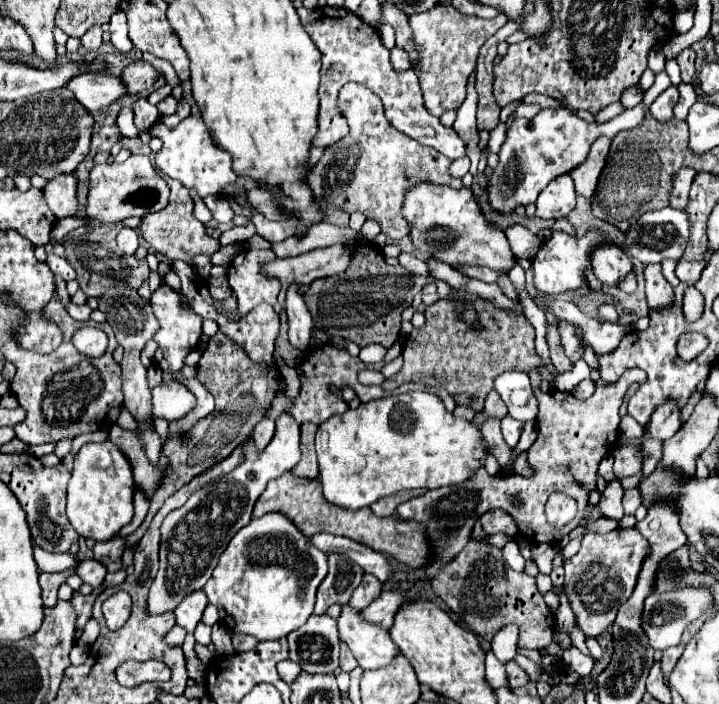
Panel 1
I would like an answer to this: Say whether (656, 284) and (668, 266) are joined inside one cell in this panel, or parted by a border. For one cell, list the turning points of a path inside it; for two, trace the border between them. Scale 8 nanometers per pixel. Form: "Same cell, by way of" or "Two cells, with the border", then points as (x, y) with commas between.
Two cells, with the border (661, 263), (663, 275), (674, 289)

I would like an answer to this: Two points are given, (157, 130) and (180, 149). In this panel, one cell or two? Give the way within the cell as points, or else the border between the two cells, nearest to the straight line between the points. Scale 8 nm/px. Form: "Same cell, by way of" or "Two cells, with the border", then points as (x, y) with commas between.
Same cell, by way of (170, 140)

